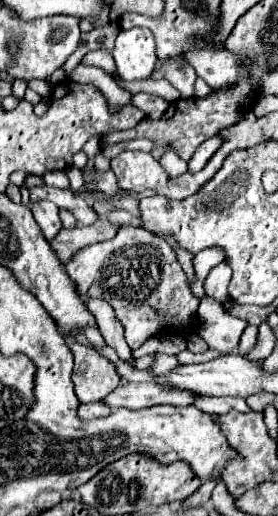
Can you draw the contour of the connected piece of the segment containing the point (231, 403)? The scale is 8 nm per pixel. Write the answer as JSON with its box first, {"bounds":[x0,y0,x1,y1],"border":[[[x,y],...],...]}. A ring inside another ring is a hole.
{"bounds":[196,397,250,413],"border":[[[198,397],[196,407],[208,413],[228,413],[232,409],[236,411],[250,411],[246,405],[246,399],[242,397]]]}

